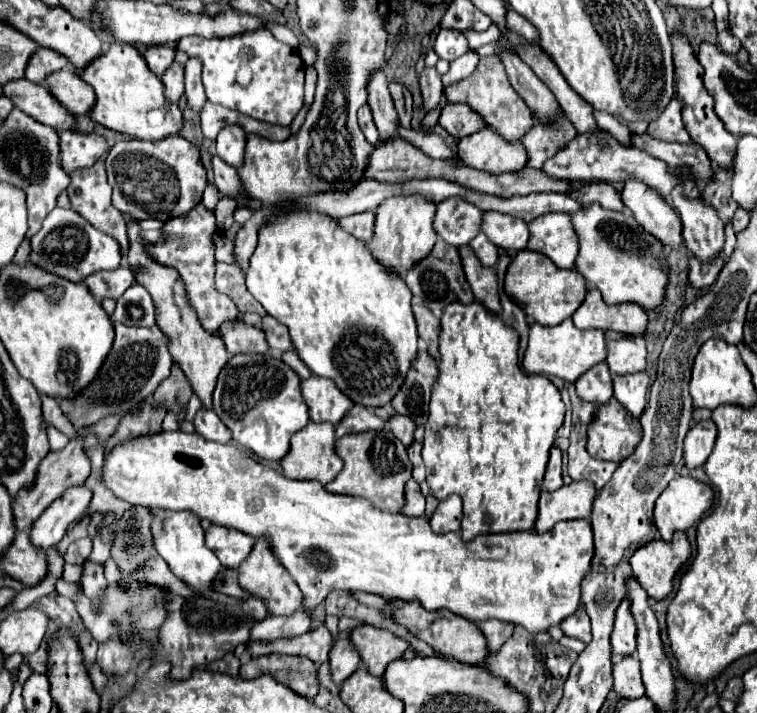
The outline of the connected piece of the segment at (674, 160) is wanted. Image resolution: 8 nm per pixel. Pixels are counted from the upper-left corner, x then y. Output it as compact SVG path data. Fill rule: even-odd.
M632 133L630 143L634 147L640 147L652 157L666 161L670 167L680 167L680 165L692 167L692 173L700 183L708 183L712 179L710 159L706 151L696 143L666 143L660 139L652 139L648 133L642 135Z

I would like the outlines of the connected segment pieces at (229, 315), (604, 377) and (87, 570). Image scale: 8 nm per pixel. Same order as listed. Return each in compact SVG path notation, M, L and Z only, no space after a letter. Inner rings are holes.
M196 205L186 215L170 219L164 227L166 239L148 247L148 253L156 261L178 269L178 273L182 275L182 279L186 283L188 299L190 299L192 307L196 309L196 313L202 321L202 327L206 331L216 331L224 321L238 317L238 309L232 303L232 299L218 293L214 287L214 243L212 243L212 235L216 231L218 231L218 227L216 227L214 213L206 211L204 205Z
M598 363L592 371L586 371L574 385L578 397L584 401L604 405L612 399L612 375L606 363Z
M86 559L82 563L82 577L80 577L82 589L84 593L96 603L96 599L100 599L104 595L106 589L106 577L104 577L104 563L96 563Z

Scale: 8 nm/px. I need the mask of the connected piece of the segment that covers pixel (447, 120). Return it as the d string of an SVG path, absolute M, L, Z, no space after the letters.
M448 103L442 109L438 123L456 139L464 139L480 129L486 129L484 119L480 119L480 115L474 115L474 111L466 103Z

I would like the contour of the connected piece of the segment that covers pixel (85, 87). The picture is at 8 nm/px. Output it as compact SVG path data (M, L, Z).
M62 69L52 73L48 79L48 89L52 95L74 115L88 115L96 103L96 95L88 83L80 79L76 71Z

